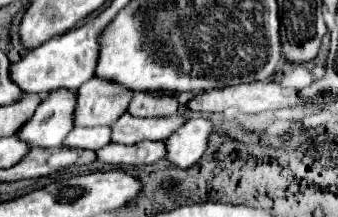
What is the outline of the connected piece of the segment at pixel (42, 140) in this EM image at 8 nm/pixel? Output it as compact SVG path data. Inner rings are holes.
M76 91L48 93L34 115L18 131L18 139L22 139L30 147L60 147L66 139L66 133L70 133L70 129L74 127L74 123L70 121L70 113L76 105L74 95Z

